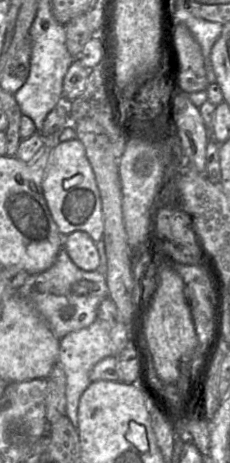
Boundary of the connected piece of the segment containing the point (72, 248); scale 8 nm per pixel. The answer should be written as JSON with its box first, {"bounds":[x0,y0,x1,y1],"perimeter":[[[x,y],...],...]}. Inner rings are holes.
{"bounds":[63,231,99,271],"perimeter":[[[75,231],[63,239],[63,248],[72,262],[83,271],[96,271],[99,263],[99,253],[96,243],[82,231]]]}

